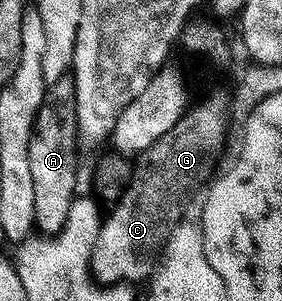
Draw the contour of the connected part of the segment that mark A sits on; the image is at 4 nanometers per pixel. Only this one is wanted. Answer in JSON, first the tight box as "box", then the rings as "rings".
{"box":[29,75,79,235],"rings":[[[68,75],[57,79],[57,83],[47,85],[41,107],[35,116],[35,130],[31,133],[29,143],[29,172],[33,175],[33,215],[35,229],[43,235],[54,235],[65,227],[65,219],[69,219],[69,207],[75,202],[77,190],[75,184],[79,181],[79,116],[75,106],[75,79]]]}

